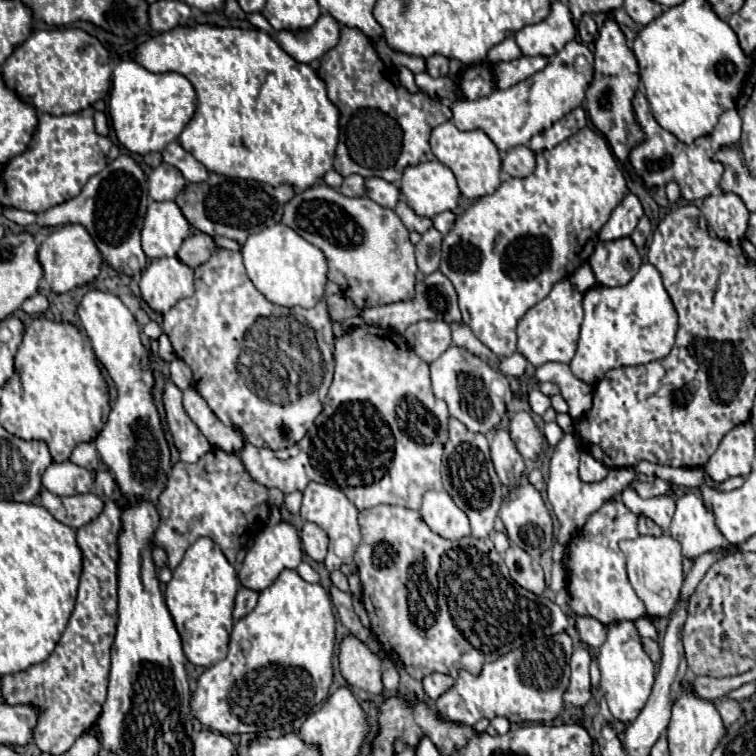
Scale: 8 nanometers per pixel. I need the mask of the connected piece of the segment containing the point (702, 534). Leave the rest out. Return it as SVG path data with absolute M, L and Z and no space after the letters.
M686 493L676 499L676 513L672 517L670 535L682 545L684 557L692 561L702 553L726 545L726 539L714 525L714 515L694 493Z

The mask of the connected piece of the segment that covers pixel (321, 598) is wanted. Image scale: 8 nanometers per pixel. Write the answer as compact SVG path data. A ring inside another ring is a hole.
M282 571L278 575L278 579L260 593L260 599L258 599L258 605L248 613L244 615L242 619L238 619L234 623L234 629L232 629L232 641L230 641L230 649L228 649L228 655L226 659L218 661L216 665L208 667L202 677L198 679L198 685L196 685L196 691L192 693L192 709L196 711L196 717L202 725L206 725L208 729L212 731L220 731L224 735L230 735L230 733L260 733L260 731L268 731L268 729L280 729L284 725L290 725L294 723L296 719L300 717L306 717L310 715L326 697L328 697L328 689L334 681L334 667L332 667L332 657L334 657L334 647L336 647L336 619L334 619L334 609L332 609L332 601L330 601L330 595L320 587L320 585L312 585L308 581L304 581L298 571ZM242 641L248 641L250 643L250 651L244 651L242 649Z

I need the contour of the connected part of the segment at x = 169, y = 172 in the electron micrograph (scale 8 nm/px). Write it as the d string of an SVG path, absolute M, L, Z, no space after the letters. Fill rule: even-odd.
M160 163L148 177L148 191L150 197L156 201L174 199L186 185L186 179L180 171L168 163Z

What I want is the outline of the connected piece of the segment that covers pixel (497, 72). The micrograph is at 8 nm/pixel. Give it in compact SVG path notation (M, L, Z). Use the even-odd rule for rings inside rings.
M542 55L540 57L520 57L508 63L494 63L492 73L494 73L496 89L508 89L532 77L534 73L542 71L546 65L548 65L548 57L542 57Z

